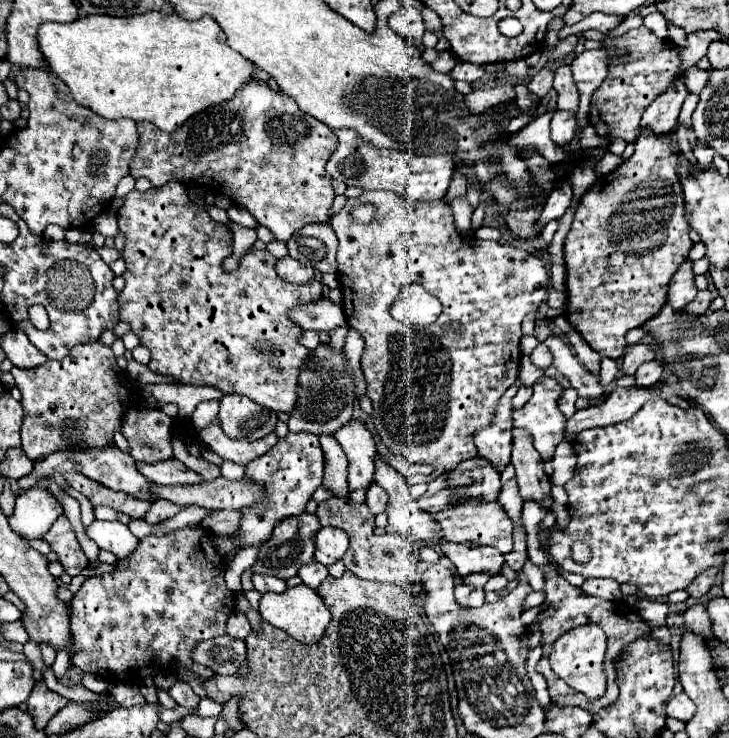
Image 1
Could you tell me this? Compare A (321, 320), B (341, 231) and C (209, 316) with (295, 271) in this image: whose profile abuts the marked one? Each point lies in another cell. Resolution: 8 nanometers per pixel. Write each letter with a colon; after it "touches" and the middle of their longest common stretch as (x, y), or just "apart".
A: apart
B: apart
C: touches (289, 281)

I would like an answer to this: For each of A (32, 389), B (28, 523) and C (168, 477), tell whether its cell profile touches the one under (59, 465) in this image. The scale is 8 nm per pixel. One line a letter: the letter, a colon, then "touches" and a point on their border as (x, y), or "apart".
A: touches (78, 450)
B: touches (30, 487)
C: touches (143, 474)

